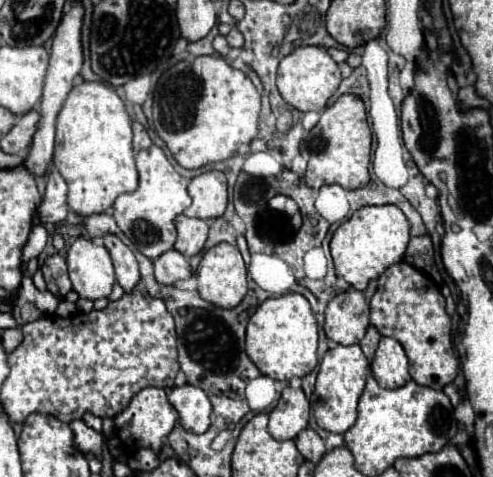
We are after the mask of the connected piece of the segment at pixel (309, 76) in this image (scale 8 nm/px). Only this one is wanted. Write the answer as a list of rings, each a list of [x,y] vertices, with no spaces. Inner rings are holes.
[[[300,46],[292,54],[284,56],[278,66],[278,90],[282,98],[294,106],[296,110],[308,112],[308,110],[324,110],[336,88],[340,86],[340,68],[330,58],[326,48],[320,46]]]

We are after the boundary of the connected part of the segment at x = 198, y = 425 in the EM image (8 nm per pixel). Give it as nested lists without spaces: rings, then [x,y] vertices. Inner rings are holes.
[[[184,384],[180,388],[172,388],[168,394],[170,404],[176,408],[180,416],[180,426],[194,434],[204,434],[210,426],[212,404],[202,388]]]

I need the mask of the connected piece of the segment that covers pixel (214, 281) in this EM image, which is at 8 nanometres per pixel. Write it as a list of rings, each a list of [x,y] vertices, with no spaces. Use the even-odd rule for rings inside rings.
[[[220,242],[204,252],[204,256],[198,264],[198,270],[196,270],[196,278],[198,278],[200,298],[204,298],[206,302],[220,306],[220,308],[236,308],[248,290],[246,264],[240,256],[240,250],[228,242]]]

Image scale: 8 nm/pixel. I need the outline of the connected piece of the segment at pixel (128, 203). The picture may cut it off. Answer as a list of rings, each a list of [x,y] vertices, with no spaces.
[[[158,146],[134,152],[134,166],[140,174],[138,188],[132,194],[122,194],[116,198],[112,216],[118,228],[136,244],[136,248],[150,260],[156,260],[160,254],[172,250],[176,242],[174,218],[190,206],[190,194],[186,190],[186,180],[176,172]]]

